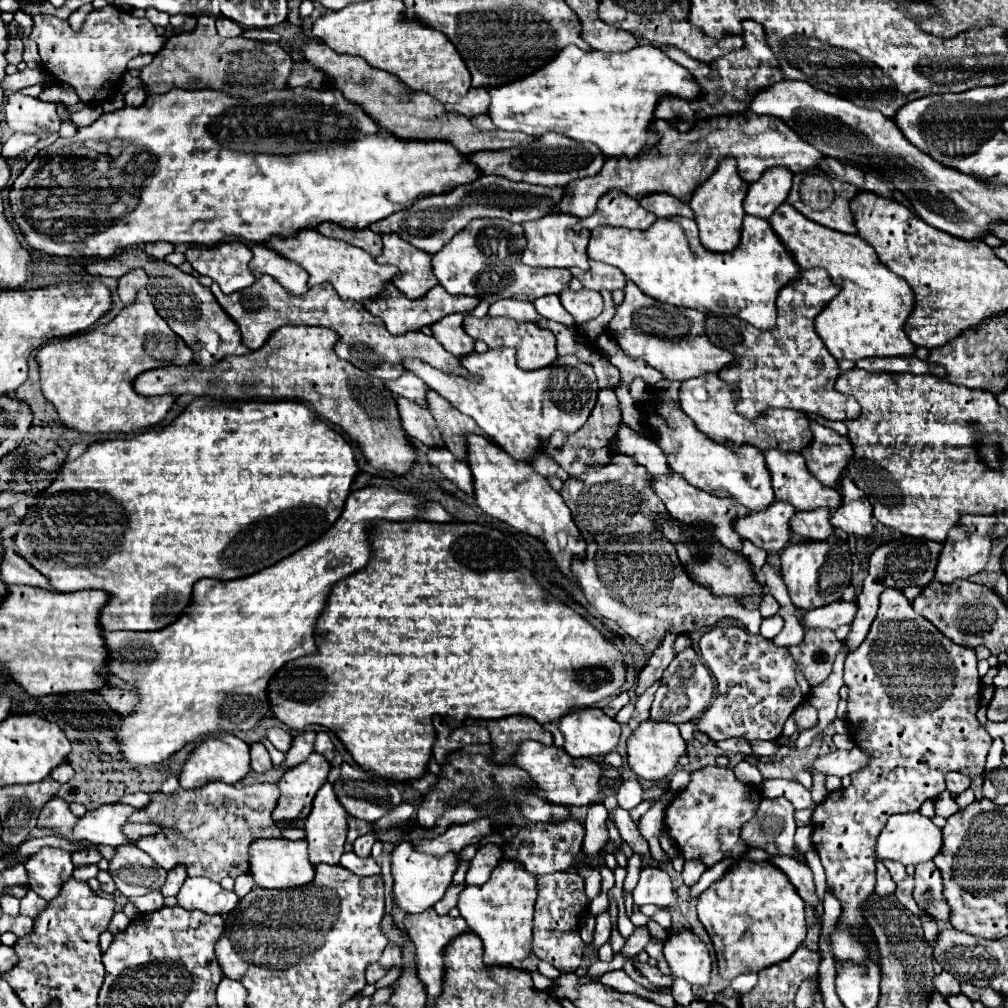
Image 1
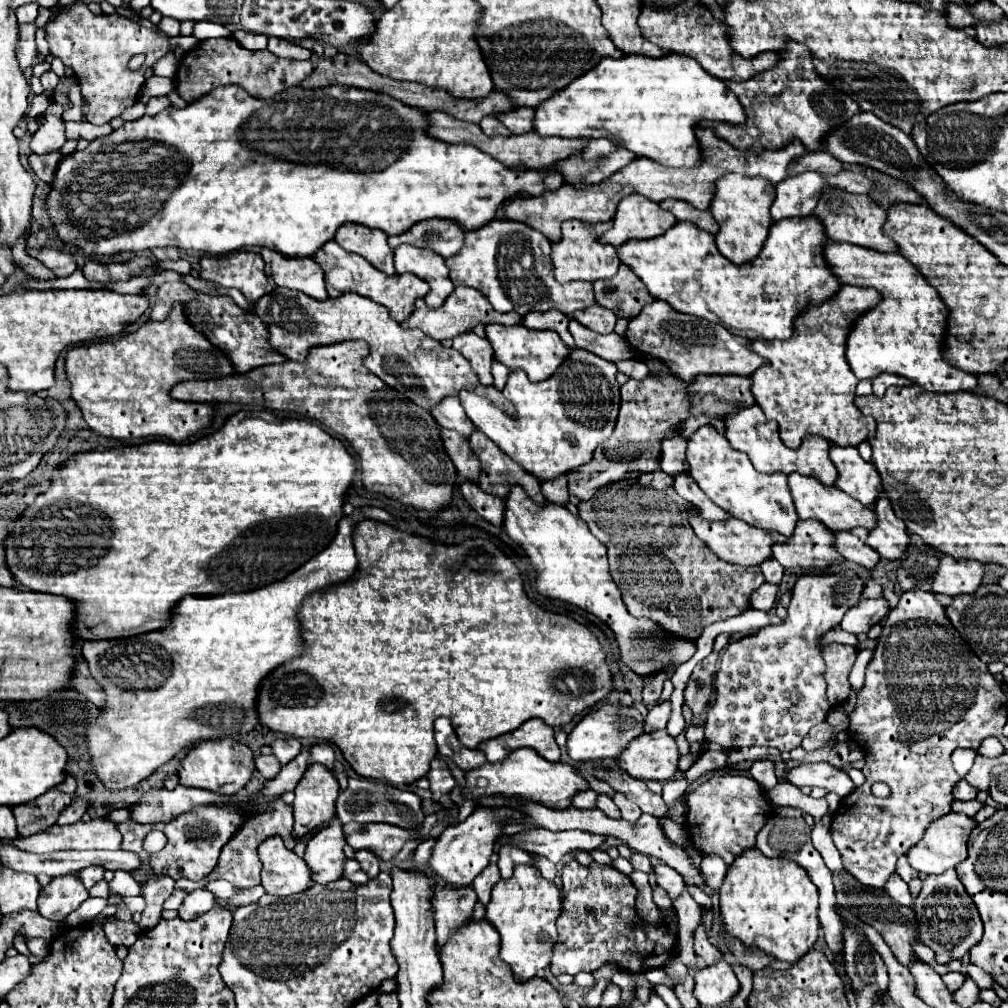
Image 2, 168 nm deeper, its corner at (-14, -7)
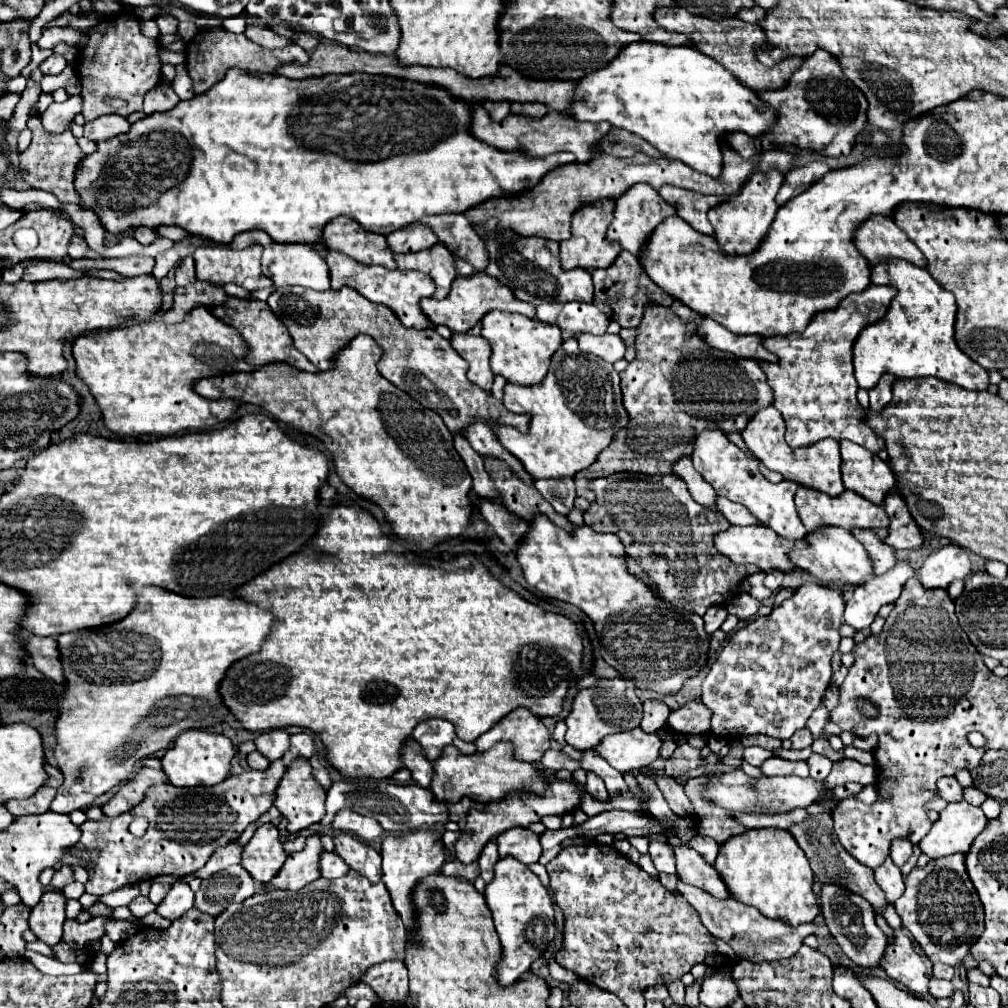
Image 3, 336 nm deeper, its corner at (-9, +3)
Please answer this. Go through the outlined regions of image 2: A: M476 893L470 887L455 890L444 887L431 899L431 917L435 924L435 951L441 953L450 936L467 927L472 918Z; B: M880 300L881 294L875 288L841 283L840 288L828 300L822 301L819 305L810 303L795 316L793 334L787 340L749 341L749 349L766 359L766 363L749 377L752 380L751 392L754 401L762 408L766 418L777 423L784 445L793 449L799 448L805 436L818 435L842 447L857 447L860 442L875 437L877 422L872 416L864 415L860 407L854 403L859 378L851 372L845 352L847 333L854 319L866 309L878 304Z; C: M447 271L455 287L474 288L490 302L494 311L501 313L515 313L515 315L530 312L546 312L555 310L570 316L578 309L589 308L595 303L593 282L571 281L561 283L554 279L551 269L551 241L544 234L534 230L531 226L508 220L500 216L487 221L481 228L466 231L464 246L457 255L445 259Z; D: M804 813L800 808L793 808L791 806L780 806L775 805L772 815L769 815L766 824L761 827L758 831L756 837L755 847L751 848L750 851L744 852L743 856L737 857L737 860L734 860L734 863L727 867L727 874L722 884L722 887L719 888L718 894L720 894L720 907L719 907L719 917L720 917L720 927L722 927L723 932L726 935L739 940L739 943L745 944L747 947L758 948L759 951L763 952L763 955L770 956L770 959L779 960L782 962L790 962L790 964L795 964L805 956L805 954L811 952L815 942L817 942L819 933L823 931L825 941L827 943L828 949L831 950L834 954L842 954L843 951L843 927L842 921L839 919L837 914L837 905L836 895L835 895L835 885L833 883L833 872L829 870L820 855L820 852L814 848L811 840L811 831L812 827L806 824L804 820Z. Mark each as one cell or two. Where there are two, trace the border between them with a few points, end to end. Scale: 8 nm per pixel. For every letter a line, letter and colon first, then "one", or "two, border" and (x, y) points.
A: one
B: one
C: one
D: two, border (754, 847), (768, 857), (795, 862), (806, 872), (818, 892), (817, 918), (821, 931)

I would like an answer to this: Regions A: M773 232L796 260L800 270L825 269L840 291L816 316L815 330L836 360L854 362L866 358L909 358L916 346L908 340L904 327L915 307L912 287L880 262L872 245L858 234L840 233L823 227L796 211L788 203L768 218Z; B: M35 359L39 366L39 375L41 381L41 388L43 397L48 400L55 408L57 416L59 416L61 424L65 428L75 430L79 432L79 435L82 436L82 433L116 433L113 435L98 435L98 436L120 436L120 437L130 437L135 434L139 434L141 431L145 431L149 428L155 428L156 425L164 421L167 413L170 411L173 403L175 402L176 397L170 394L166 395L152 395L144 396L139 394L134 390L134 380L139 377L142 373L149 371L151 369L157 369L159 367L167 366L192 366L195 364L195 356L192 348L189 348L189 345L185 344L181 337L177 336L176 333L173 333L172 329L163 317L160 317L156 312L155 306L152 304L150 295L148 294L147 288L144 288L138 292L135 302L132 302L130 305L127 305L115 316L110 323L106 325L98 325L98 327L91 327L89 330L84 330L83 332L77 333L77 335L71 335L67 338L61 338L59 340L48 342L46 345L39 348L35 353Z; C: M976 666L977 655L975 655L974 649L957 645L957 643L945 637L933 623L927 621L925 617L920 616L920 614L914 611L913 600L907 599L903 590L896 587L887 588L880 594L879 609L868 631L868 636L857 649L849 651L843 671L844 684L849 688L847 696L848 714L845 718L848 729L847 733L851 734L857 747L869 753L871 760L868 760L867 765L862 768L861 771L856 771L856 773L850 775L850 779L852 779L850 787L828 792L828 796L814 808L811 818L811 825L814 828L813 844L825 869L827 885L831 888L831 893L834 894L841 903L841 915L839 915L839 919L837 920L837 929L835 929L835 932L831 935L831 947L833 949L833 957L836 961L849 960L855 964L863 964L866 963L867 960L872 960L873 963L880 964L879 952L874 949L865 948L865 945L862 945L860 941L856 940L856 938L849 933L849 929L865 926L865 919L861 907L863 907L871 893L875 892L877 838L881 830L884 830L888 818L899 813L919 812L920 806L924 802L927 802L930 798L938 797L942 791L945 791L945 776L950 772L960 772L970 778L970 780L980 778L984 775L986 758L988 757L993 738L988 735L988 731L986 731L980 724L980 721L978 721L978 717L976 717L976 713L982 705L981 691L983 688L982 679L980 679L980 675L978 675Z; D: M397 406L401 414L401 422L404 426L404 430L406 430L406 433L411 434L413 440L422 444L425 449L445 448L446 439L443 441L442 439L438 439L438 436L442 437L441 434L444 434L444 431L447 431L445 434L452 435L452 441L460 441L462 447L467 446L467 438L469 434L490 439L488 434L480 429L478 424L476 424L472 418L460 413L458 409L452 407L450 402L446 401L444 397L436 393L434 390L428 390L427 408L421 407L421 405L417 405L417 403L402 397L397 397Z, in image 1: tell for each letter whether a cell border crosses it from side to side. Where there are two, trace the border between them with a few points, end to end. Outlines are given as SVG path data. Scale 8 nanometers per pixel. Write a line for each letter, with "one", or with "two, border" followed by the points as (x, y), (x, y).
A: one
B: one
C: one
D: two, border (428, 408), (435, 421), (440, 434)

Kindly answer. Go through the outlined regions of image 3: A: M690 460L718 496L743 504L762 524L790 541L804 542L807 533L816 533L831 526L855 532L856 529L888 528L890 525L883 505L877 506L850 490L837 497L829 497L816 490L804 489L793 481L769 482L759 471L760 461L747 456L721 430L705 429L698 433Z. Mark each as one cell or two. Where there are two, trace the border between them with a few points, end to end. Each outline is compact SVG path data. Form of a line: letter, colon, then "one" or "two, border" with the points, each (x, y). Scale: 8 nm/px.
A: two, border (799, 486), (793, 500), (798, 517), (808, 532)

